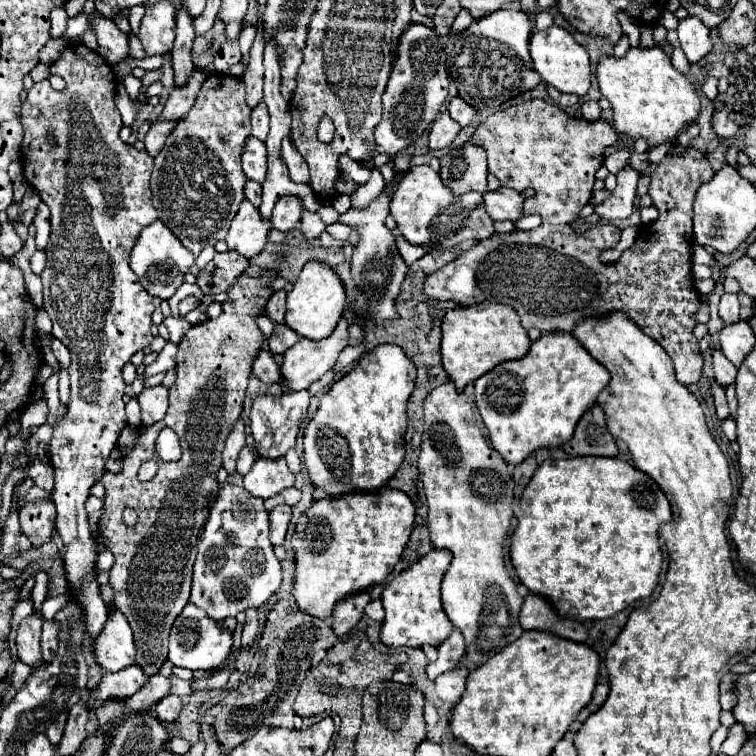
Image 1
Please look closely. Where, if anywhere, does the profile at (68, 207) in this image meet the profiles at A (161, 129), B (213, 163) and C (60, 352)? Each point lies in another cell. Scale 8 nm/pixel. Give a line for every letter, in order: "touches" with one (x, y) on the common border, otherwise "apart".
A: touches (149, 154)
B: touches (151, 190)
C: touches (68, 350)

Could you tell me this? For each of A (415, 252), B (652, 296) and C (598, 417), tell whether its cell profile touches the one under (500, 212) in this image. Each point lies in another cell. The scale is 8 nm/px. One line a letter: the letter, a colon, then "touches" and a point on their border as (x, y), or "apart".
A: apart
B: touches (512, 188)
C: apart

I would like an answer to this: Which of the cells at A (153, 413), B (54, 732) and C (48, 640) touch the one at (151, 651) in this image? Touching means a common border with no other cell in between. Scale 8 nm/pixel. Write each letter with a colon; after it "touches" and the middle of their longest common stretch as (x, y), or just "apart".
A: touches (163, 416)
B: apart
C: apart

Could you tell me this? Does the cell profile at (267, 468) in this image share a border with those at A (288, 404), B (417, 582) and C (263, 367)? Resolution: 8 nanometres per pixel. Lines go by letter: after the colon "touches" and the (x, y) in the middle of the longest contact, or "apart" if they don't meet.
A: touches (270, 457)
B: apart
C: apart

